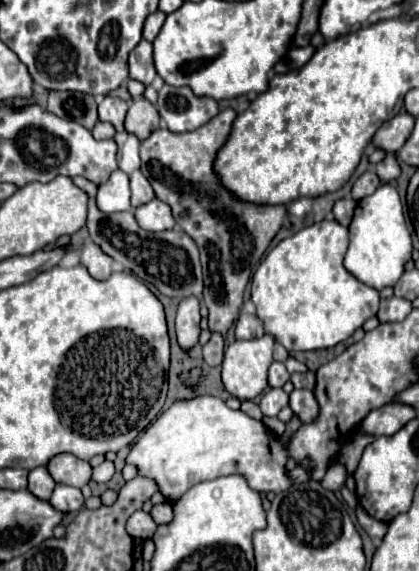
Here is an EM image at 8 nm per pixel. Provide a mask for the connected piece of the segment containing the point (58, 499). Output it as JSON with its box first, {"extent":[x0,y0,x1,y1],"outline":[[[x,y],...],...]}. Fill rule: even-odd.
{"extent":[50,483,84,513],"outline":[[[58,483],[56,489],[54,489],[54,493],[52,493],[52,497],[50,497],[50,503],[52,503],[58,511],[74,513],[74,511],[78,511],[78,509],[84,505],[84,497],[82,497],[80,489]]]}

